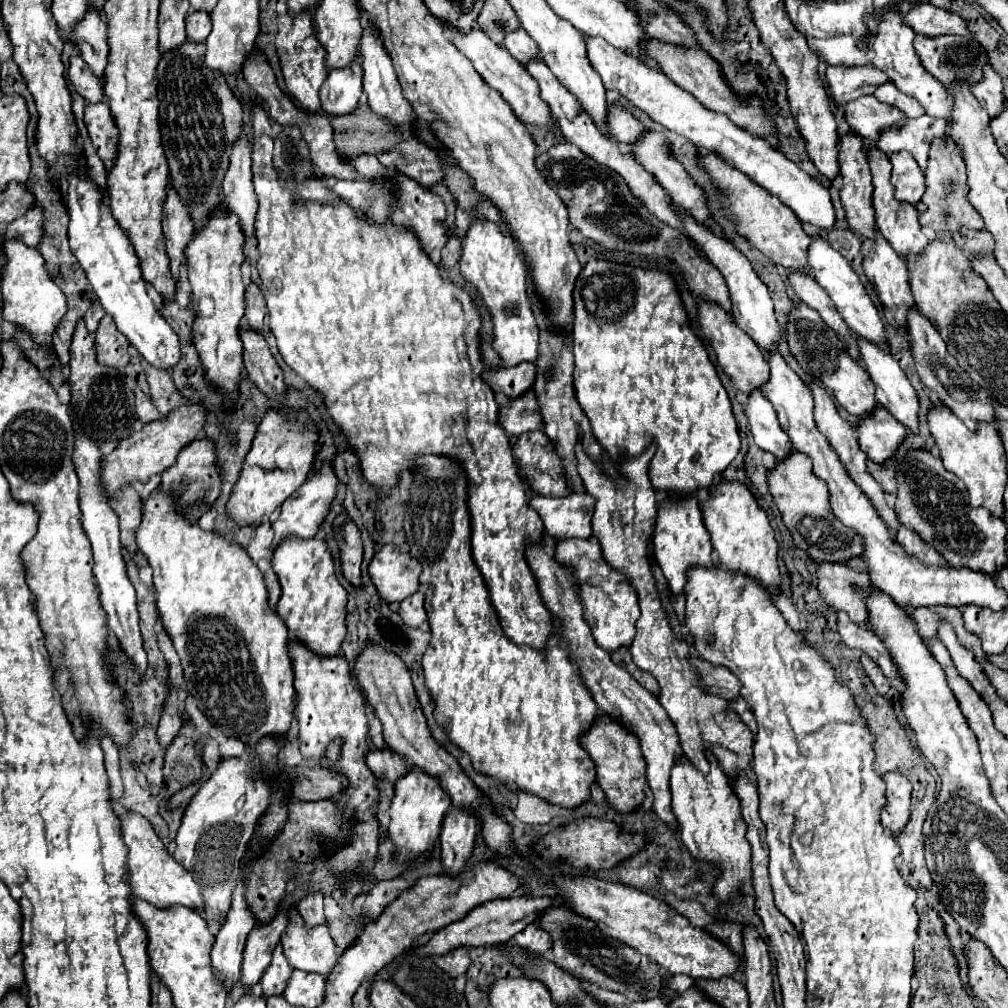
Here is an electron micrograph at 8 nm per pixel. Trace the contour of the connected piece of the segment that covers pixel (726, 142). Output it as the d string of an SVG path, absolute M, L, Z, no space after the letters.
M587 38L585 46L587 46L587 58L595 68L595 72L601 76L603 86L607 90L617 90L635 108L647 112L655 122L685 136L695 146L715 152L719 158L723 158L737 170L743 170L743 174L749 176L753 182L769 190L773 196L779 196L779 200L785 206L789 206L801 222L809 222L821 230L835 228L835 208L831 204L829 190L815 178L811 178L807 172L797 168L791 160L787 160L765 138L755 138L749 132L735 126L727 116L707 110L689 92L673 84L663 72L655 70L655 66L647 66L645 62L623 54L623 50L613 48L603 38Z

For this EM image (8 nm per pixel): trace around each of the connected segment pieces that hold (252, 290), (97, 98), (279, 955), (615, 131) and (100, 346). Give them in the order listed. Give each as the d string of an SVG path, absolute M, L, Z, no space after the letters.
M251 282L245 290L245 300L247 300L247 312L245 312L245 320L249 324L251 330L259 332L263 328L263 320L267 314L267 306L265 306L265 298L259 292L259 288Z
M71 56L71 64L69 64L69 80L73 84L73 88L87 100L87 102L101 102L103 100L103 90L101 90L101 82L99 78L95 78L95 74L91 74L91 68L87 66L87 62L83 62L83 58Z
M277 946L277 948L273 950L273 960L271 960L271 964L267 966L265 974L261 976L263 994L265 994L265 996L275 996L275 994L279 996L279 994L283 994L285 984L287 984L291 972L293 972L293 968L289 966L287 958L283 956L283 948Z
M611 102L607 108L607 124L609 124L609 132L619 142L625 142L625 144L633 144L633 140L645 132L645 128L639 124L639 120L633 118L631 112L627 112Z
M105 314L95 332L95 354L99 358L99 364L111 368L125 368L129 364L127 348L129 348L127 338L119 334L113 318Z

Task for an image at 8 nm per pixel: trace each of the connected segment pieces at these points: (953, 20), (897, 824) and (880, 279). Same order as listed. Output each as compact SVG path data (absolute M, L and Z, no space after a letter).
M919 2L913 6L909 14L905 14L905 24L909 24L915 32L925 36L939 36L939 34L959 34L959 36L973 36L967 30L967 22L949 10L937 8L929 2Z
M899 772L883 774L883 782L887 784L887 806L881 810L881 824L897 834L909 820L911 782Z
M875 228L875 236L873 238L865 238L861 244L861 254L863 254L863 272L869 278L869 282L875 286L879 300L883 302L883 310L885 310L885 320L891 326L907 326L907 310L915 304L913 296L911 296L911 288L907 282L907 266L905 260L899 258L899 254L895 254L895 250L891 250L891 244L883 238L883 234L879 232L879 228Z

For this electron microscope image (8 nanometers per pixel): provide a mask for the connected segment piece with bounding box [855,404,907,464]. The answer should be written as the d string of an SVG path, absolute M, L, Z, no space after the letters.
M877 404L875 410L867 414L867 418L859 418L855 432L859 436L861 450L873 462L883 464L897 450L907 434L907 428L895 422L895 418L891 418L891 414L887 414L887 410Z

